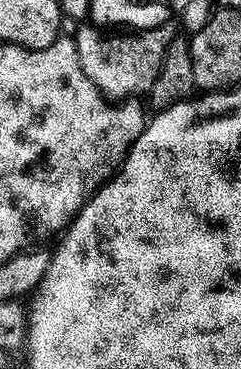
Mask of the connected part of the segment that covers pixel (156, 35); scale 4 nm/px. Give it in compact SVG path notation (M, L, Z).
M169 21L162 27L146 30L126 29L120 33L123 35L113 35L113 30L103 29L101 26L82 27L76 34L82 68L108 97L122 101L127 97L145 96L160 73L168 45L176 38L173 25Z

